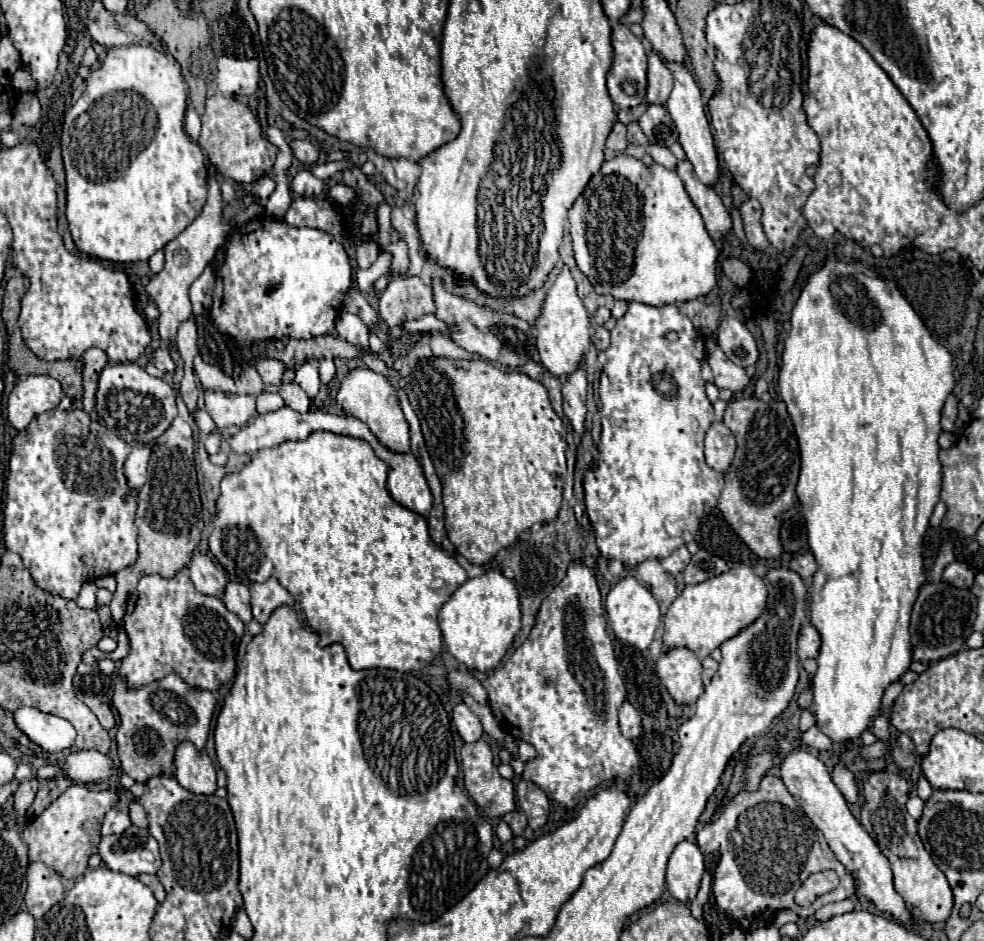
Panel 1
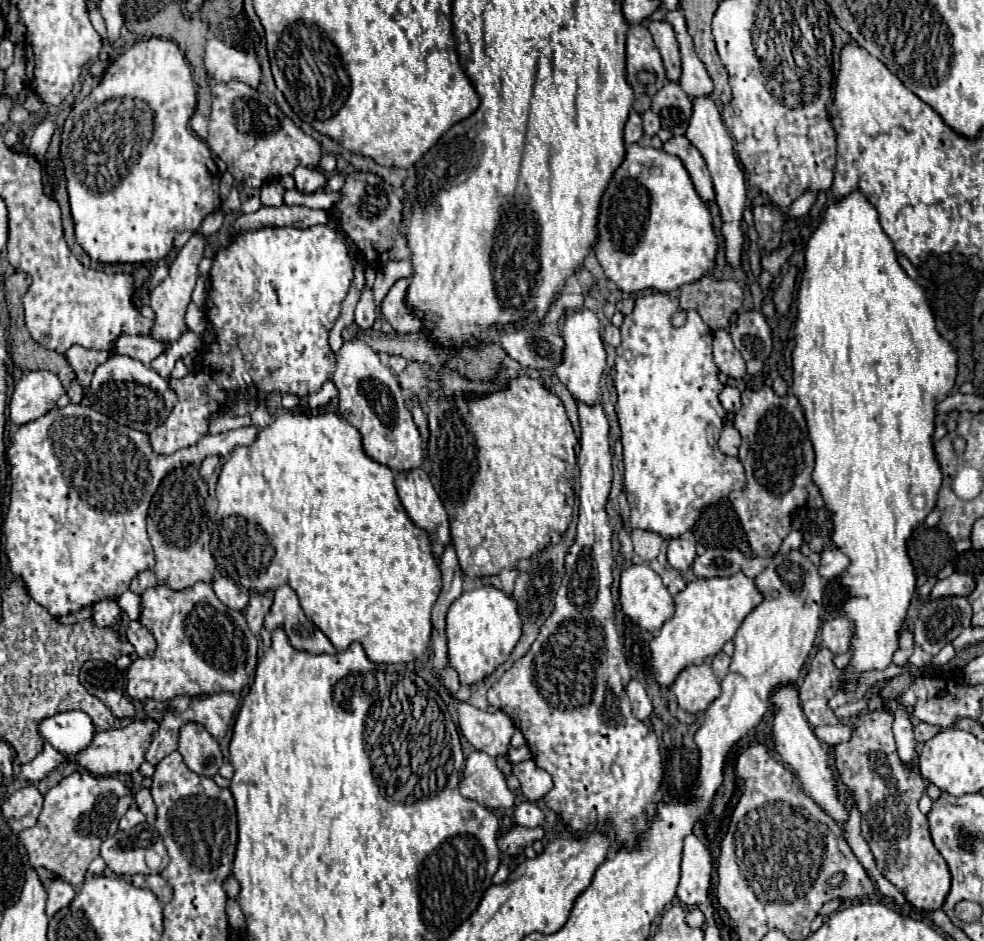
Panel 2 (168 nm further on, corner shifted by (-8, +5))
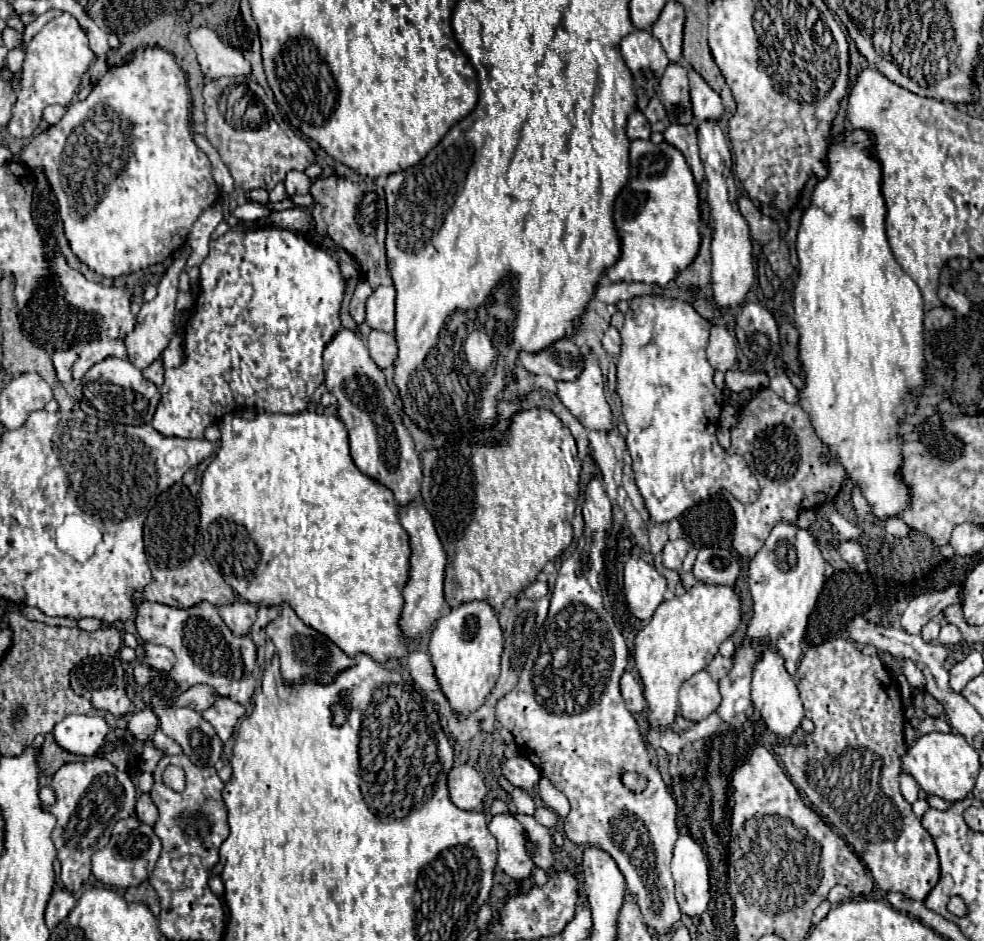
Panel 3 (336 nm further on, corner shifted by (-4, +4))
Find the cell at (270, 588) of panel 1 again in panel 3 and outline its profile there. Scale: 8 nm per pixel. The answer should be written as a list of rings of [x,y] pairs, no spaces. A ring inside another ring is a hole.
[[[283,605],[279,617],[267,625],[267,637],[275,643],[275,651],[281,659],[281,675],[285,683],[299,683],[299,679],[311,679],[315,683],[327,685],[333,683],[339,671],[345,671],[347,667],[355,665],[355,661],[347,657],[331,639],[307,627],[289,605]]]

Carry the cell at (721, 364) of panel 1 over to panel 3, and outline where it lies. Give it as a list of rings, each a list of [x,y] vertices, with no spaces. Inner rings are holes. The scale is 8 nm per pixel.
[[[721,325],[711,327],[707,357],[709,357],[709,365],[717,371],[725,373],[733,367],[733,363],[737,359],[737,347],[735,347],[735,339],[727,333],[725,327],[721,327]]]

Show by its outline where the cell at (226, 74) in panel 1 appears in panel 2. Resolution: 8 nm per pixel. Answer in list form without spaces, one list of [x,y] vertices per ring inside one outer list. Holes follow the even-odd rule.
[[[209,38],[205,46],[205,68],[217,82],[239,80],[251,88],[259,86],[261,66],[255,56],[225,46],[217,38]]]

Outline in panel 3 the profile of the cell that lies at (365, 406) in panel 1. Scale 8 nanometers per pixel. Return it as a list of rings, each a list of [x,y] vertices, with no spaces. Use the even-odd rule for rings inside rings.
[[[339,329],[323,351],[323,367],[327,391],[337,397],[339,417],[347,427],[351,457],[357,469],[387,487],[393,493],[397,507],[415,501],[421,487],[421,461],[411,435],[399,419],[385,375],[369,357],[365,343],[355,331]]]

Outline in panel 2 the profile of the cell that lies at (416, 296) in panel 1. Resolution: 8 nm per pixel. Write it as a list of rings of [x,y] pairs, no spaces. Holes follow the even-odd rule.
[[[401,278],[393,284],[393,288],[389,290],[389,294],[383,300],[383,316],[387,318],[387,322],[393,326],[395,332],[401,334],[409,334],[409,332],[417,332],[423,328],[425,320],[421,316],[417,316],[409,306],[407,306],[407,286],[409,286],[409,278]]]

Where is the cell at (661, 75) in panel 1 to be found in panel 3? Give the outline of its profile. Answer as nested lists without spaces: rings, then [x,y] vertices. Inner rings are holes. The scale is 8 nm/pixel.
[[[667,1],[657,23],[653,25],[653,35],[661,41],[671,63],[681,61],[681,45],[683,45],[683,23],[685,11],[679,1]]]

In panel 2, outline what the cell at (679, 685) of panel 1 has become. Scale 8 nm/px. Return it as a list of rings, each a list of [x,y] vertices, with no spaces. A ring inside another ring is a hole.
[[[691,664],[683,668],[671,690],[677,696],[679,706],[693,714],[703,712],[721,694],[719,680],[715,678],[709,664]]]

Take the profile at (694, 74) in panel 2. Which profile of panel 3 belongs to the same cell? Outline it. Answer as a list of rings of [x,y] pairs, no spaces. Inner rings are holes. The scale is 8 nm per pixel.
[[[685,63],[687,71],[689,71],[689,81],[691,81],[691,103],[693,103],[693,115],[695,121],[703,123],[703,119],[711,119],[711,121],[719,121],[723,117],[723,103],[719,93],[715,93],[699,73],[695,73],[687,63]]]

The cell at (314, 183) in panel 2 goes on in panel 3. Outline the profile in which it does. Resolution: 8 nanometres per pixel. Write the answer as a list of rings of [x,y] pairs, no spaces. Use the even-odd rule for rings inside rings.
[[[289,171],[285,177],[285,189],[289,195],[307,195],[311,179],[301,171]]]

